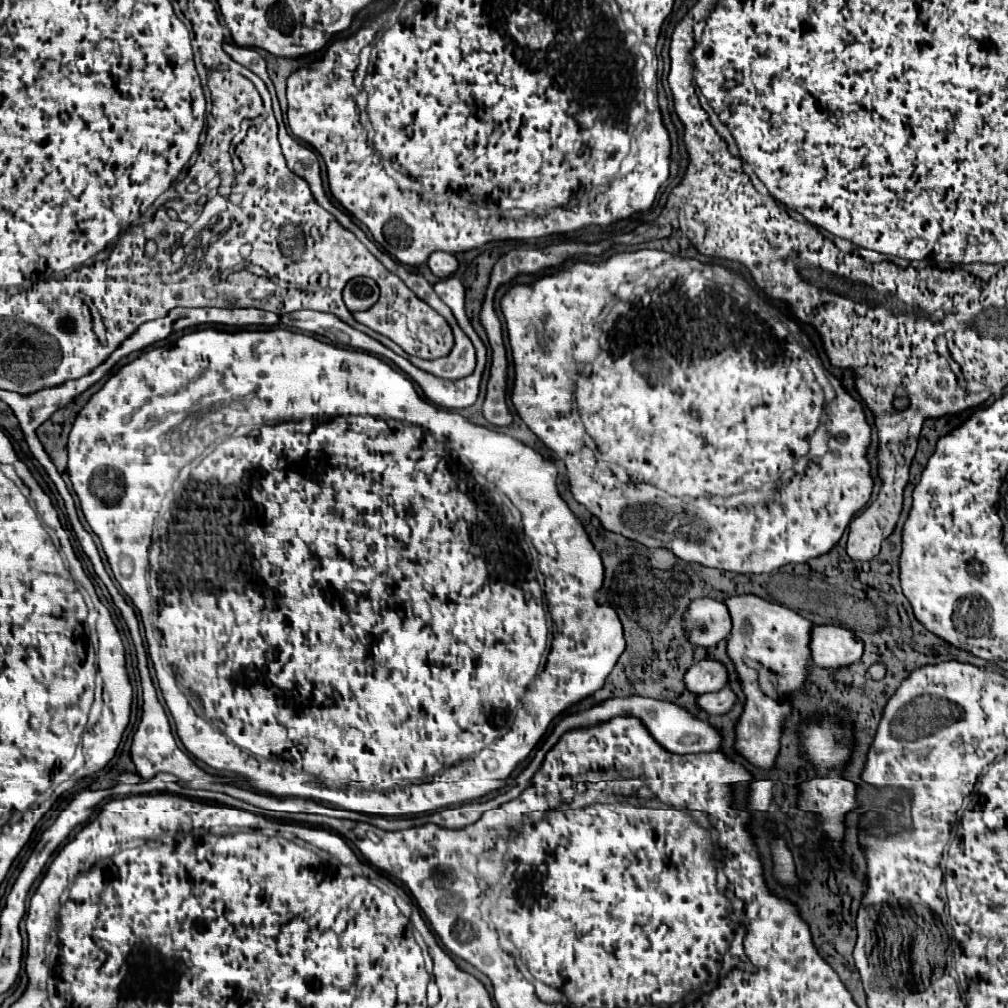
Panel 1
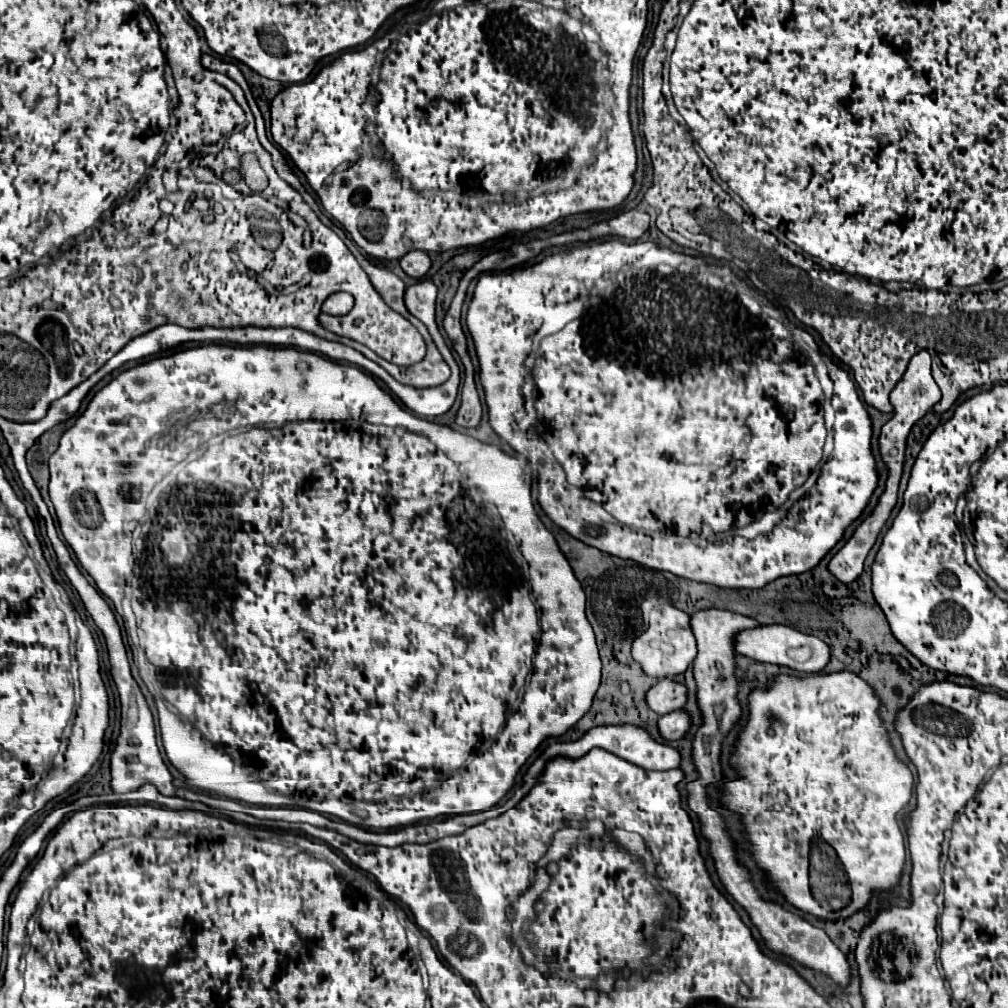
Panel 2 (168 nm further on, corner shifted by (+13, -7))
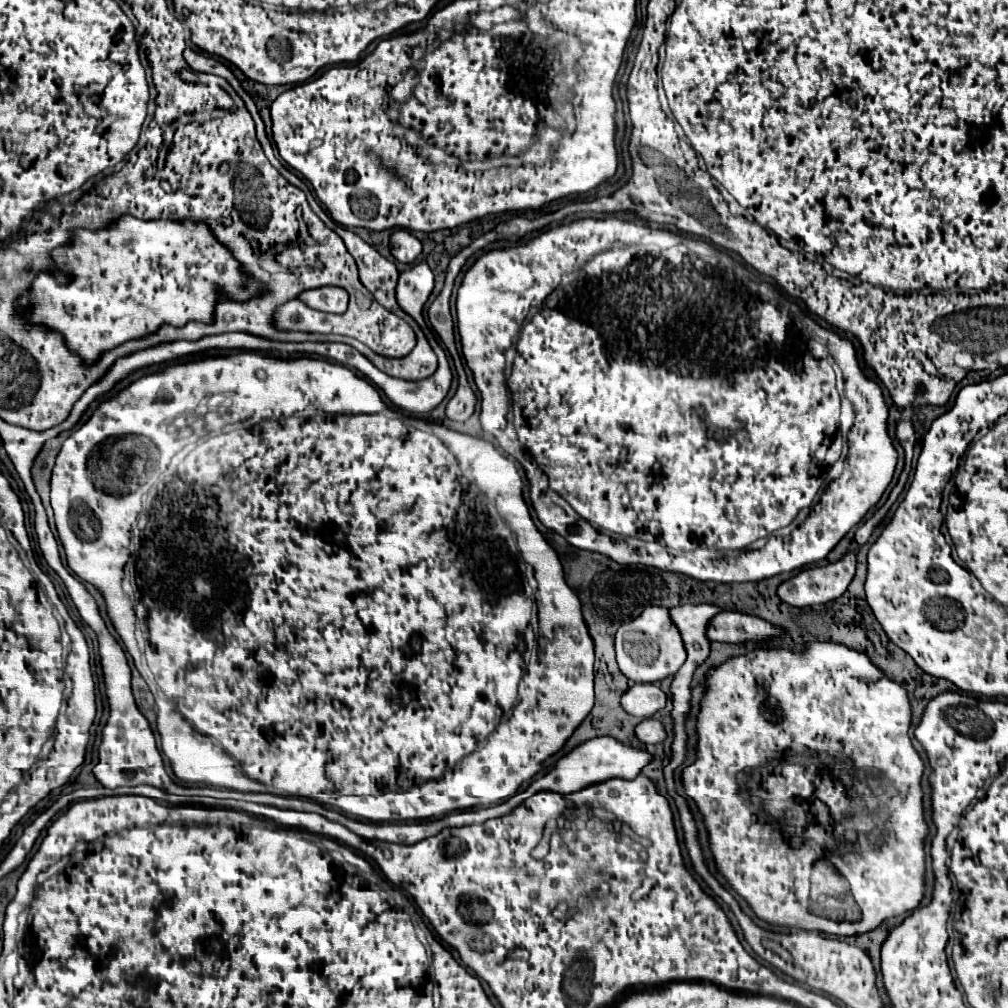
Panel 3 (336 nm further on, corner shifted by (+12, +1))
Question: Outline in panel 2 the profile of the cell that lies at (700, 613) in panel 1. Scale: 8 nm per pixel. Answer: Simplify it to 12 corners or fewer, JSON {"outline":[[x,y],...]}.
{"outline":[[650,612],[630,644],[646,676],[686,672],[696,656],[686,612]]}

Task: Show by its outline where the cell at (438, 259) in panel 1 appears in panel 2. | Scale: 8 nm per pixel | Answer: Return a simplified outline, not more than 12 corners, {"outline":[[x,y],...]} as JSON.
{"outline":[[422,250],[400,258],[400,268],[412,278],[422,278],[430,258]]}

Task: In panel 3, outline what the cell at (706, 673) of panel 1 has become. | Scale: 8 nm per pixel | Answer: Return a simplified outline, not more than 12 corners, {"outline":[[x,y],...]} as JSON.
{"outline":[[633,684],[621,698],[623,708],[649,718],[665,708],[657,684]]}

